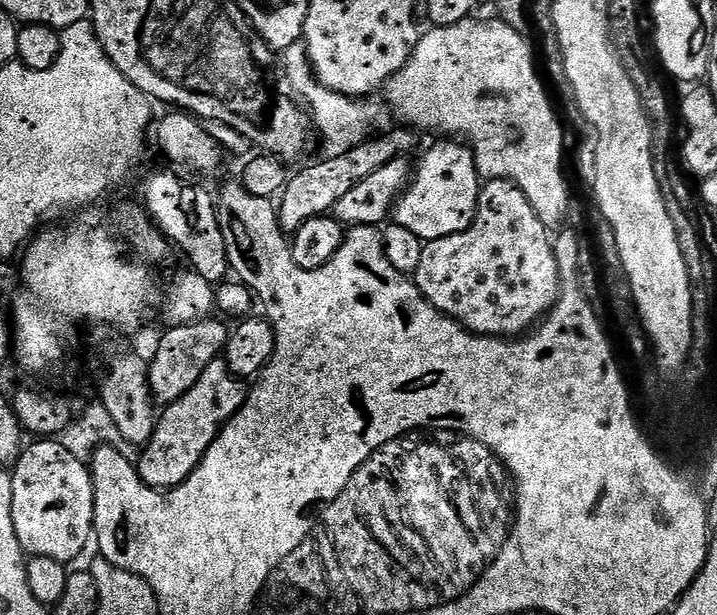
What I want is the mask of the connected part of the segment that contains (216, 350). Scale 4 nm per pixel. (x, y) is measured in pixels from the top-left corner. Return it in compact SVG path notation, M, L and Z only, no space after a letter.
M209 318L206 320L199 320L197 323L179 324L169 327L168 331L160 340L154 356L150 358L148 374L149 374L149 386L152 394L152 399L157 405L167 406L177 401L182 394L197 384L198 378L202 376L203 370L209 366L210 362L221 359L224 347L228 341L228 334L230 331L229 325L224 325L223 319Z

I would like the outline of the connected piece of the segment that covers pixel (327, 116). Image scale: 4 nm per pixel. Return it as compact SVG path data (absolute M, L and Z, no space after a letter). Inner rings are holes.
M303 43L291 44L289 48L283 49L284 64L288 67L288 76L296 80L295 95L306 105L310 113L318 140L324 143L323 155L327 158L338 158L338 154L346 154L354 146L358 146L366 138L364 128L372 128L376 124L376 115L380 108L372 98L353 98L346 94L338 94L326 86L320 84L316 71L308 60L308 49Z

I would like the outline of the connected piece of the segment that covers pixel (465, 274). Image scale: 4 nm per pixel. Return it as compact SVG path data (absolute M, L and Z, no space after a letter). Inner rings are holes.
M512 180L483 181L476 217L466 230L427 241L414 274L418 290L444 316L480 336L519 338L535 329L560 298L560 271L550 229L534 214L534 206Z

